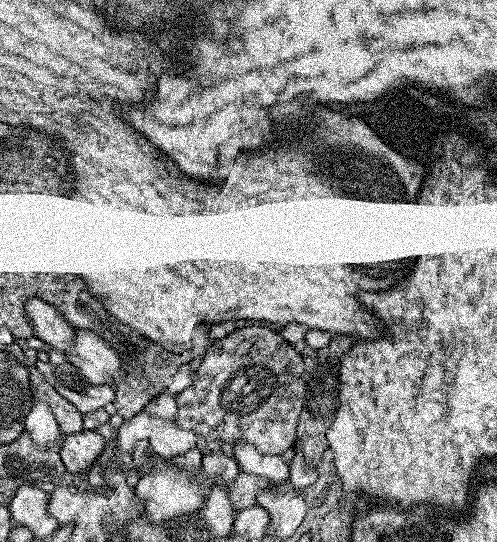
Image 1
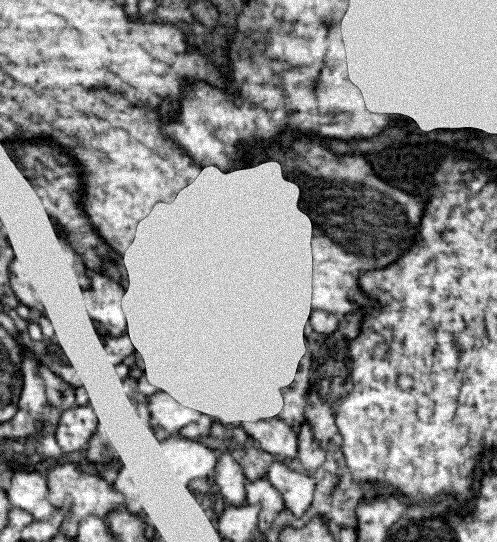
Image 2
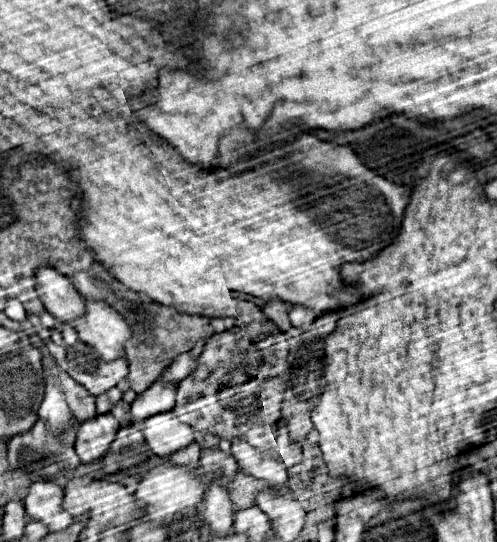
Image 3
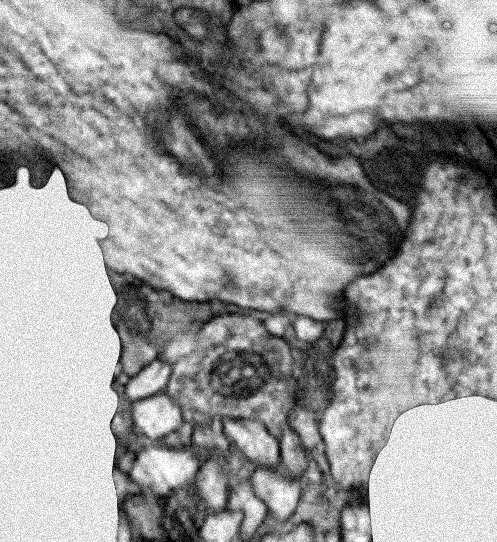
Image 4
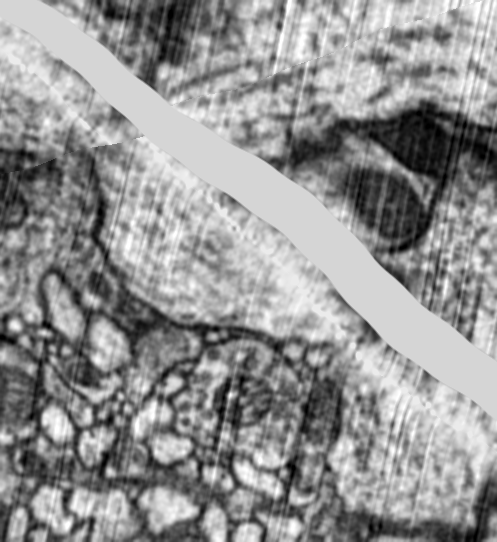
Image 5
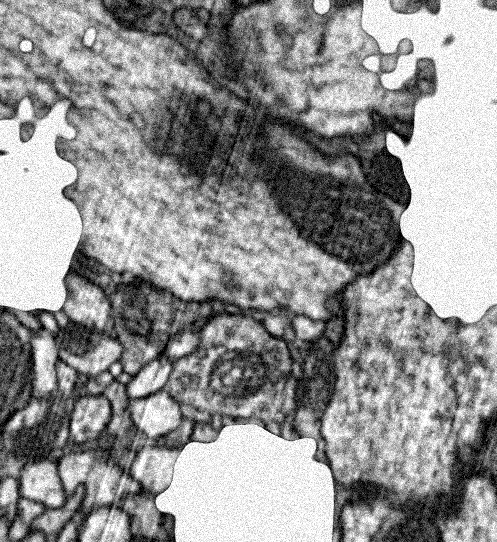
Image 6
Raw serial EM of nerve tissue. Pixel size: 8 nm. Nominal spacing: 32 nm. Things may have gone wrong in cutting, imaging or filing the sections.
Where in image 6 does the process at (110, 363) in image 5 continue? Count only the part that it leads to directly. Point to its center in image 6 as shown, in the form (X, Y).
(83, 302)

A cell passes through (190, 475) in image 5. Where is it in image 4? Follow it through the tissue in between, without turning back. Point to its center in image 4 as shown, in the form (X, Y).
(181, 439)

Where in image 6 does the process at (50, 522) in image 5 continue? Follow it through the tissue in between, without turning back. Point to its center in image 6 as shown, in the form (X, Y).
(40, 481)

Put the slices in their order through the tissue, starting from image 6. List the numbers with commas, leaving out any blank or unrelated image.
6, 4, 2, 3, 1, 5

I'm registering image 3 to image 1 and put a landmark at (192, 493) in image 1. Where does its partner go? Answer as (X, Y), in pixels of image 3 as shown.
(191, 494)

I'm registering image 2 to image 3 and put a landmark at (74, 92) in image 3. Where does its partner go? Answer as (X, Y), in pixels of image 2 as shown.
(74, 73)

